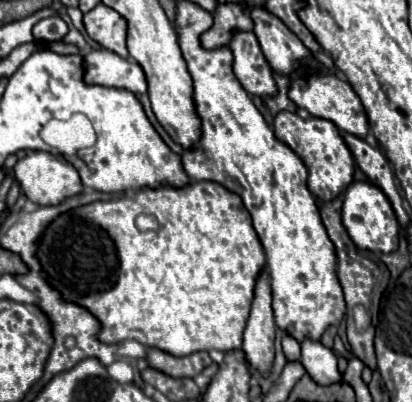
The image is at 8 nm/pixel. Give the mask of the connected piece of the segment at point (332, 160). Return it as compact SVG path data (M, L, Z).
M280 112L274 118L274 134L278 140L282 140L286 146L290 146L306 164L308 168L308 188L310 192L322 200L330 202L336 196L340 196L354 180L354 158L348 146L344 144L338 128L324 118L302 118L294 112Z

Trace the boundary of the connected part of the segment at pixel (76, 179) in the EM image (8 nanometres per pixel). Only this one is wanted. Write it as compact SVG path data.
M28 152L22 160L16 162L14 176L22 184L26 198L36 202L38 206L58 206L66 198L76 196L84 190L84 184L76 168L66 158L50 154L50 152Z

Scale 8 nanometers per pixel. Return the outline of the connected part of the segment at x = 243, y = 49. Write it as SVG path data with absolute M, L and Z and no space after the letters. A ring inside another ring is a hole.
M232 32L230 50L234 54L234 74L246 92L256 96L276 94L272 70L260 50L254 32Z

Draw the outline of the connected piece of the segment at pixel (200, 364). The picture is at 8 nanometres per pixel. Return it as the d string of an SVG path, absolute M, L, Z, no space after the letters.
M152 348L148 352L148 364L172 378L194 378L198 376L206 366L212 364L212 358L208 352L194 352L190 356L172 356L168 352L162 352L158 348Z

